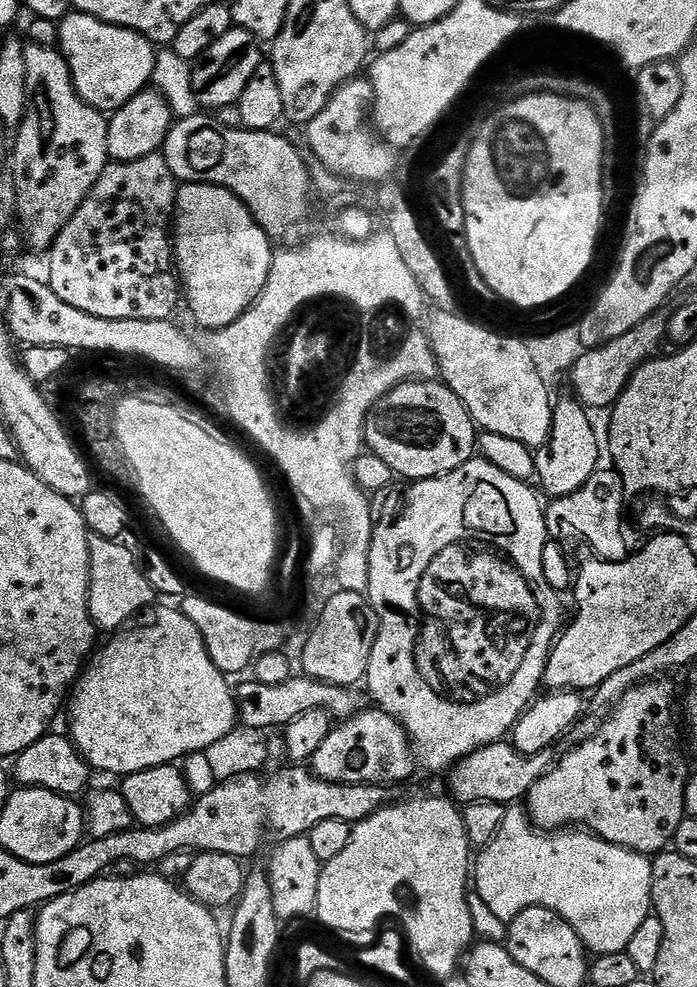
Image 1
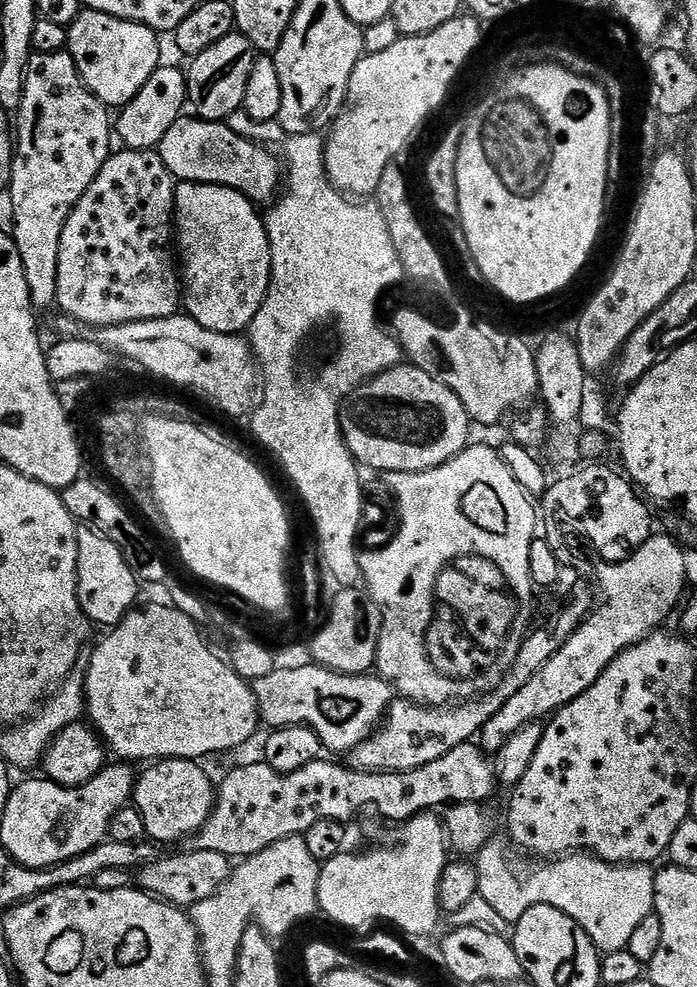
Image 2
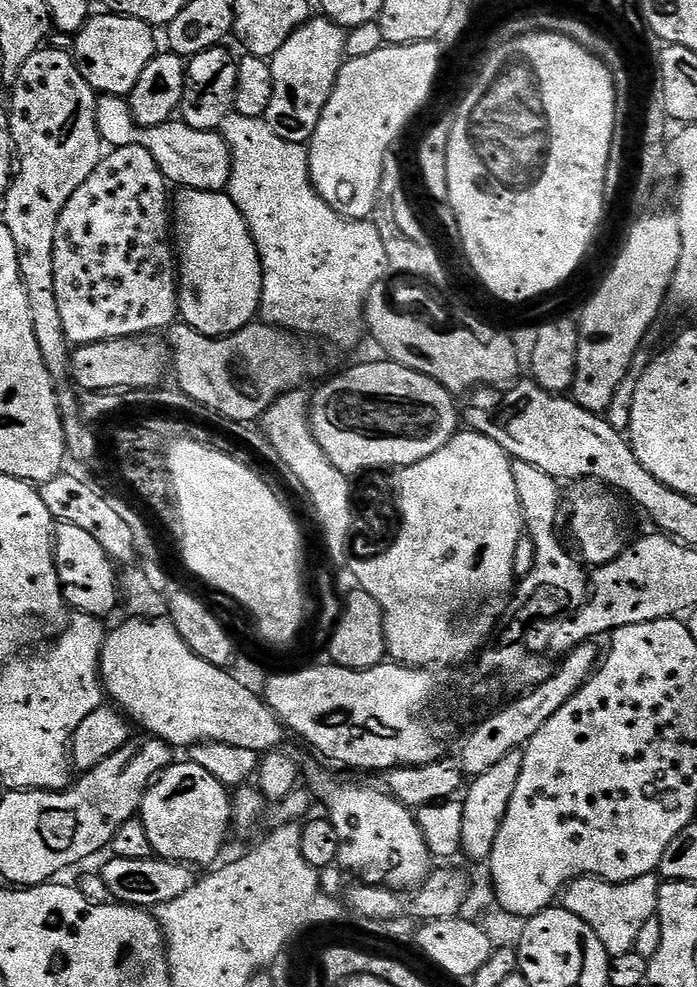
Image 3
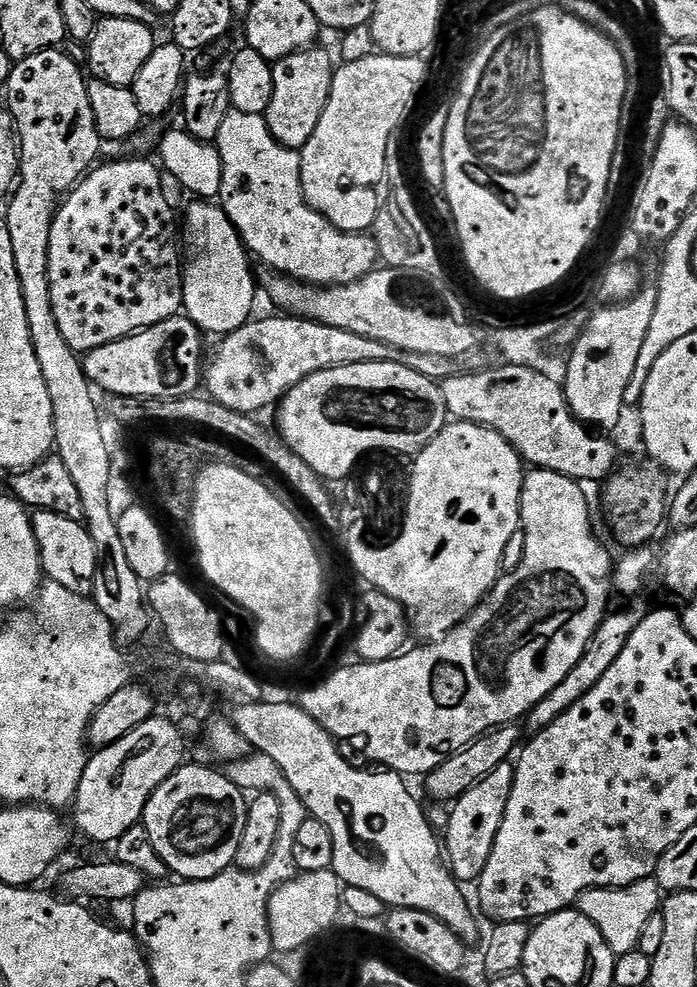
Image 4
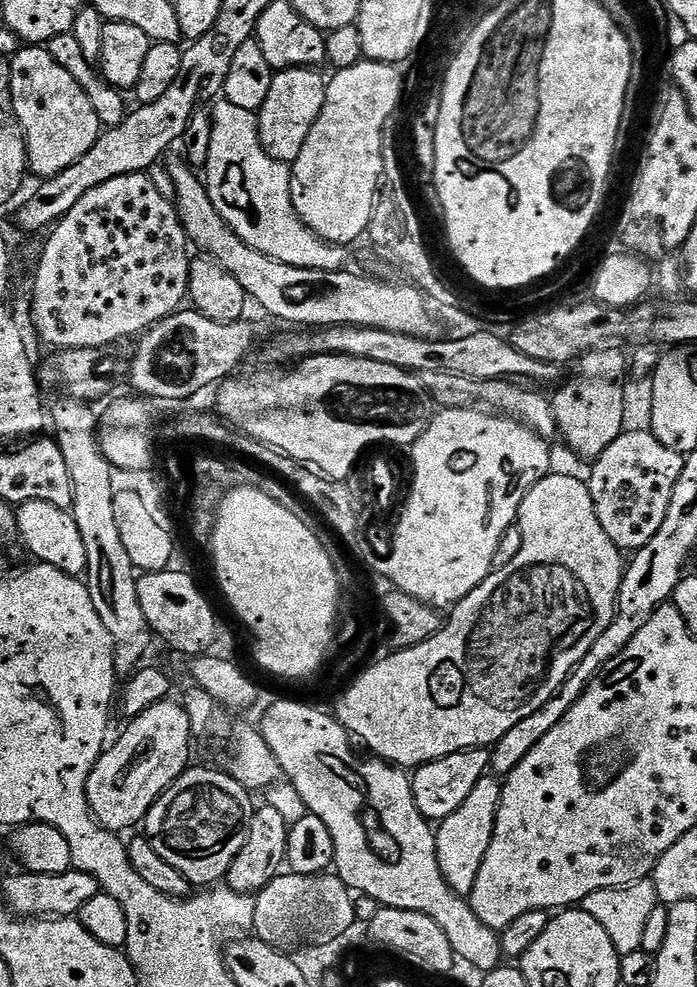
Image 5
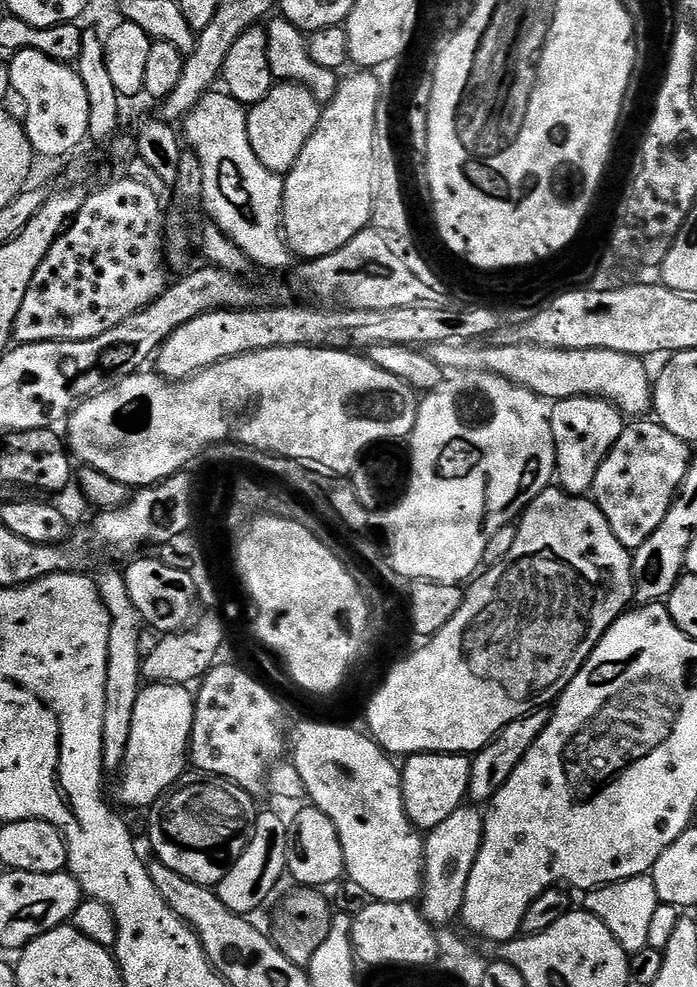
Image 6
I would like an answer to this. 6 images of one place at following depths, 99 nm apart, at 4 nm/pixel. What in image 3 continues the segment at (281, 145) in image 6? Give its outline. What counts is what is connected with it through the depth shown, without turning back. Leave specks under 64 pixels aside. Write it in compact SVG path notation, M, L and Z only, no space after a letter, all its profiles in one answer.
M310 18L278 50L278 54L270 57L274 74L274 98L270 98L267 121L270 130L291 144L307 145L311 140L318 122L322 118L322 110L326 110L326 102L330 102L330 94L336 89L336 79L340 67L344 65L345 29L327 18Z

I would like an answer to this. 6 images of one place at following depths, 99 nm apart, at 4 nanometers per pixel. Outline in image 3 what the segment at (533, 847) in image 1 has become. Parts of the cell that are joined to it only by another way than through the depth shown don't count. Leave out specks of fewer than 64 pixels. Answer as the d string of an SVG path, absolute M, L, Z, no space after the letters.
M656 874L634 878L625 884L611 884L596 876L580 876L564 889L562 906L570 910L570 914L582 918L582 922L598 934L598 942L602 942L609 957L626 954L635 949L643 924L656 914L661 883L661 877Z

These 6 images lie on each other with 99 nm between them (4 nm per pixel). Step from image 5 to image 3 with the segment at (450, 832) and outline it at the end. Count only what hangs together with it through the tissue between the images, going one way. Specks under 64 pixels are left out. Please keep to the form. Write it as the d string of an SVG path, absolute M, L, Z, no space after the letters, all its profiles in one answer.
M517 750L506 754L506 758L502 758L502 762L497 762L492 769L486 770L486 774L475 777L467 785L462 796L464 810L462 812L460 851L464 856L468 855L472 862L487 861L488 857L492 855L494 838L498 838L502 818L506 818L508 813L510 798L514 798L514 786L518 786L518 774L522 774L523 761L523 751Z

